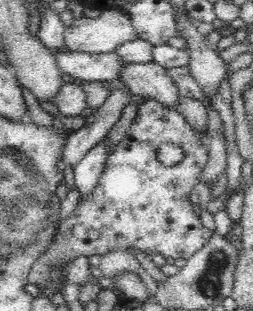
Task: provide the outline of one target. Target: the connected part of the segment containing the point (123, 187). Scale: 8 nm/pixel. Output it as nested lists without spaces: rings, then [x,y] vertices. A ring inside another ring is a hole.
[[[143,98],[143,101],[137,105],[137,117],[133,125],[129,126],[125,138],[110,153],[97,188],[89,199],[79,201],[71,215],[60,223],[53,237],[53,243],[30,269],[28,282],[37,287],[51,284],[59,292],[67,283],[62,281],[62,275],[67,275],[68,265],[73,263],[75,257],[103,256],[115,249],[129,251],[129,249],[138,248],[151,257],[154,254],[161,254],[165,259],[188,260],[191,258],[205,246],[213,233],[201,224],[195,205],[189,203],[187,199],[187,195],[193,191],[195,185],[200,183],[201,171],[205,169],[208,159],[207,141],[197,138],[197,133],[193,131],[181,113],[168,109],[153,98]],[[163,143],[181,146],[185,159],[175,167],[163,165],[157,158],[157,149]]]

